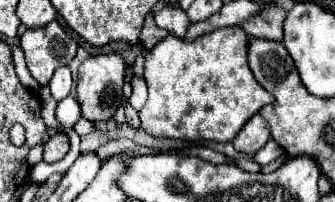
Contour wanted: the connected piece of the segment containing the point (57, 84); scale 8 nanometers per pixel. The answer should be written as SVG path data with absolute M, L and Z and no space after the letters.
M60 67L54 73L54 77L48 83L48 87L50 87L50 93L52 93L52 97L56 101L62 101L64 97L68 97L70 91L72 91L72 75L70 75L70 69L68 67Z

